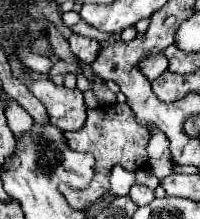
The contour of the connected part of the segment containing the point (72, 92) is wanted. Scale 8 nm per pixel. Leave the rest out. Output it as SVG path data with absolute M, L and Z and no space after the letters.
M47 77L35 79L29 89L47 107L51 125L57 125L61 131L77 131L81 125L85 125L87 105L79 89L55 85Z

